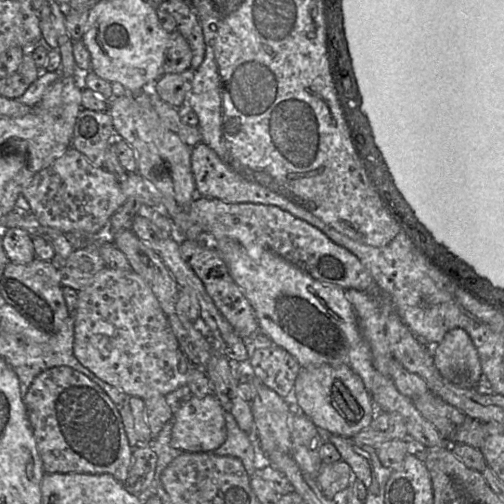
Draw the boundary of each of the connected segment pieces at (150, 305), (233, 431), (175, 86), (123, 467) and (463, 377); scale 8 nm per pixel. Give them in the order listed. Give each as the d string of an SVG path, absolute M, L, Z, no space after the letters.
M105 266L90 284L77 293L74 322L73 353L76 359L93 374L128 396L147 399L167 395L186 385L186 370L190 361L179 343L151 288L140 275L131 270L118 270Z
M225 411L227 436L224 443L213 451L219 456L233 456L240 459L247 473L255 473L255 430L248 434L240 429L234 416Z
M191 69L182 73L163 74L156 81L156 90L164 102L180 108L187 103L194 76L195 71Z
M69 366L53 367L34 378L24 404L45 473L108 473L125 483L133 448L116 405L98 384Z
M454 328L432 349L434 364L440 374L462 388L476 388L484 382L478 352L469 335Z

